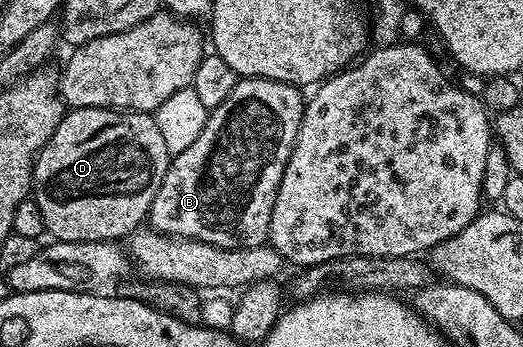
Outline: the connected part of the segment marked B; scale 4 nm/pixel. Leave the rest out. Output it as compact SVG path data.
M240 78L225 101L210 108L201 137L197 137L189 149L172 158L161 181L161 189L157 189L151 202L150 226L163 235L196 239L214 247L264 246L269 239L269 221L277 189L301 125L305 95L299 91L302 90L298 86L278 83L276 79Z

